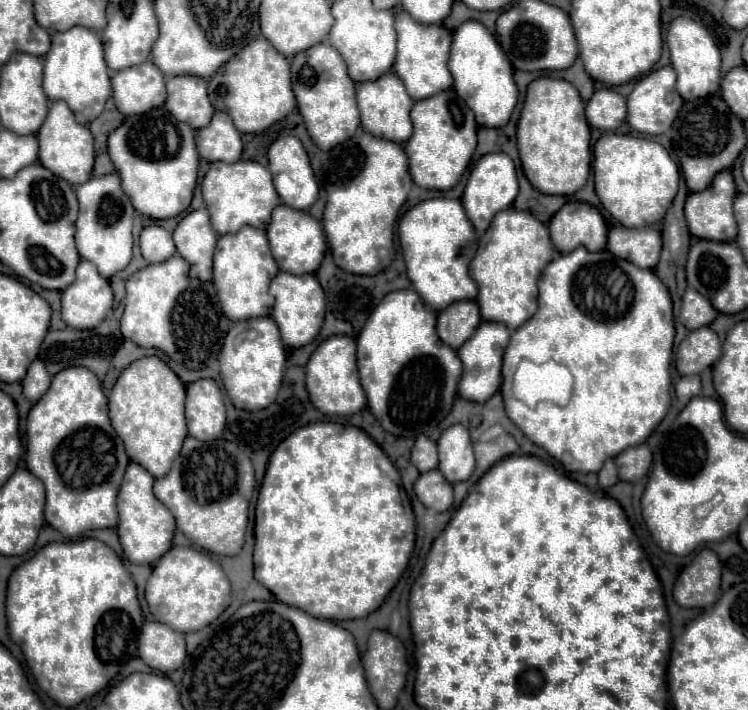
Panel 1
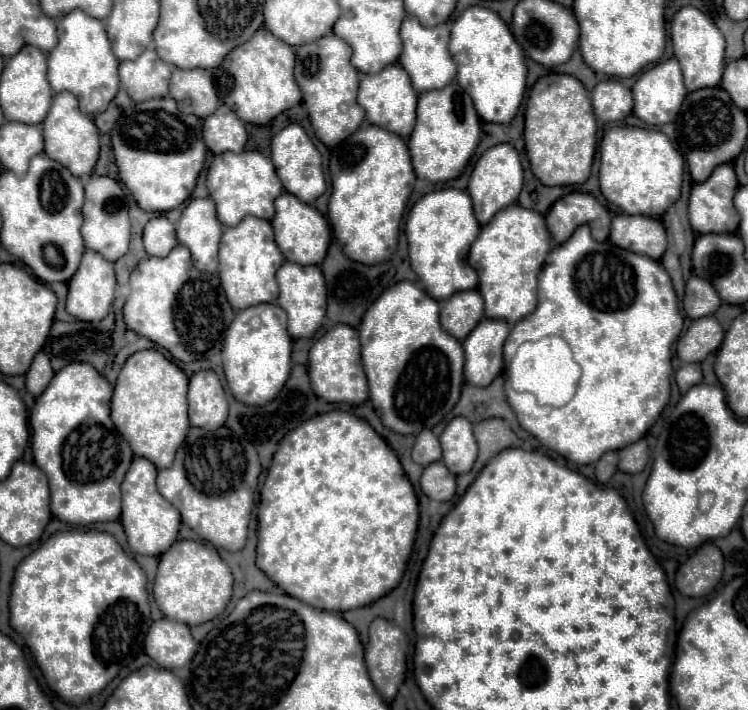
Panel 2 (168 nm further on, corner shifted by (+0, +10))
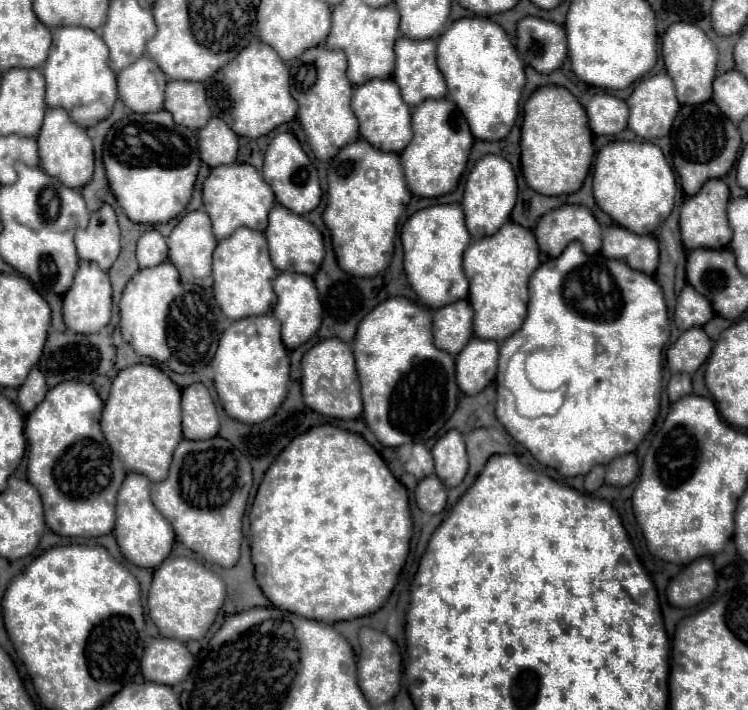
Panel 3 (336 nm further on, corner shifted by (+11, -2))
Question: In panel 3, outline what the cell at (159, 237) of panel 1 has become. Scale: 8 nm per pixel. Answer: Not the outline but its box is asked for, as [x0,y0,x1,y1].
[136,230,168,268]

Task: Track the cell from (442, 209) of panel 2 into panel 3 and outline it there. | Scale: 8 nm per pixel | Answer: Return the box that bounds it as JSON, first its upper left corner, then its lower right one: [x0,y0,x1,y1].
[400,204,470,308]

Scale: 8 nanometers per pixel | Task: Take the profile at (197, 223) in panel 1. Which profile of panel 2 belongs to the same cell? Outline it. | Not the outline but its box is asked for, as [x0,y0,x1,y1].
[177,198,223,272]

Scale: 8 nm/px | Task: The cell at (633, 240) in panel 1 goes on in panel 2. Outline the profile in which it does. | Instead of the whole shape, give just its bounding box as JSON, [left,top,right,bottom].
[611,214,665,260]

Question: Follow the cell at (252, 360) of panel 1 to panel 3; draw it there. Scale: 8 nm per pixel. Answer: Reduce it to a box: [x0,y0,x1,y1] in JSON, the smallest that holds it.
[212,314,290,424]

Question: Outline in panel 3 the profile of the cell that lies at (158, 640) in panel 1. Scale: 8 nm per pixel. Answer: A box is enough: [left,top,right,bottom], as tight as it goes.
[140,638,194,686]

